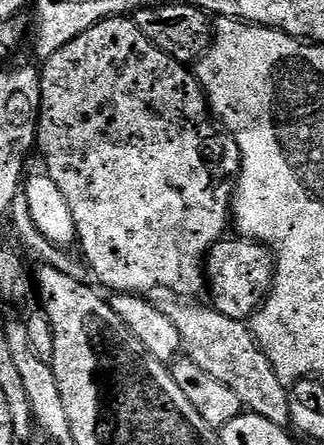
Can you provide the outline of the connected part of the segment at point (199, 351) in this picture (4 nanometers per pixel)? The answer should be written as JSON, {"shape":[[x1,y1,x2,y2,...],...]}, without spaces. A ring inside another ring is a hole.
{"shape":[[158,291,155,303,160,312,171,318,175,330,179,330,188,360,195,362,195,366,200,366,206,374,211,374,211,378,235,390,248,411,275,422,275,426,280,428,290,427,290,389,279,378,279,374,275,374,275,366,271,366,267,354,263,354,259,342,253,337,252,327,246,321,227,318,227,314,217,311,208,303,190,302,176,292]]}

